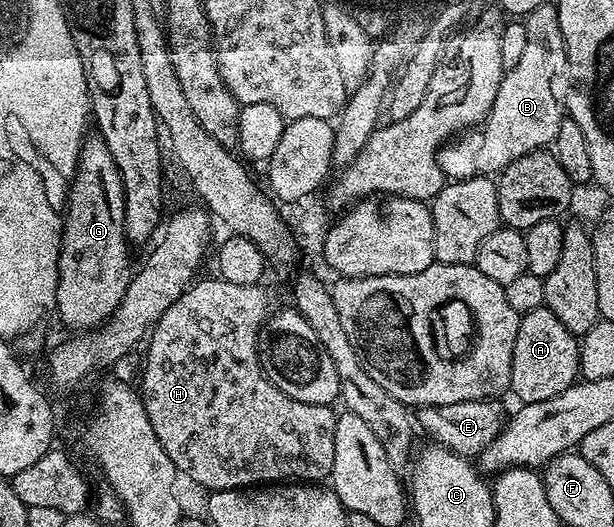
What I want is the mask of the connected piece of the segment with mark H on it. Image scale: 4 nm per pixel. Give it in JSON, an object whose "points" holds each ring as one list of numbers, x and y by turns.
{"points":[[218,278,212,280,196,279,186,292,161,314,161,318,149,333,146,341,147,361,143,364,143,388,141,395,145,414,149,414,149,422,157,434,157,442,165,446,165,454,175,463,176,473,188,476,195,484,207,488,211,492,224,492,234,488,248,486,267,486,272,482,323,482,328,479,333,470,333,438,335,437,335,422,337,412,334,407,326,404,302,404,289,394,277,390,269,378,265,378,263,367,259,365,259,334,269,315,267,309,267,292,259,284,237,286,234,282,225,282]]}

